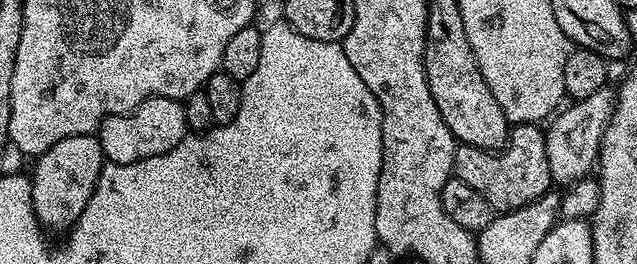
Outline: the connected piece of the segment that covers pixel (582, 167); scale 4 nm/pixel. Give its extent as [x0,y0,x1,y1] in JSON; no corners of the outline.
[544,85,614,184]

